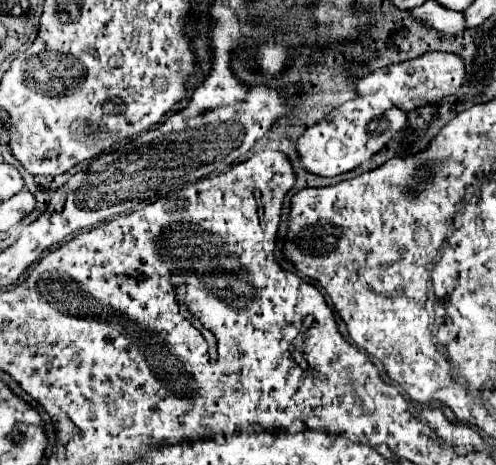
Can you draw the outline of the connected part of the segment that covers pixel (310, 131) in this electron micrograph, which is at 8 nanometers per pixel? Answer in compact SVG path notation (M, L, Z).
M383 96L353 98L331 110L321 122L307 128L297 140L297 154L303 170L317 176L339 176L379 152L407 122L407 114Z

